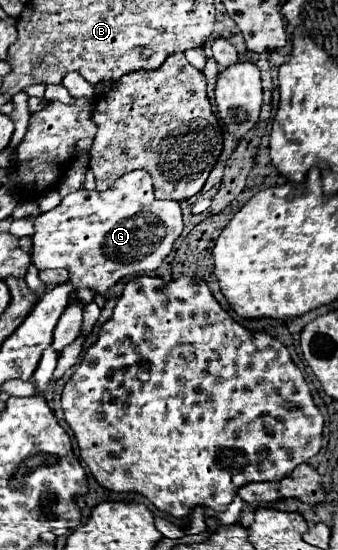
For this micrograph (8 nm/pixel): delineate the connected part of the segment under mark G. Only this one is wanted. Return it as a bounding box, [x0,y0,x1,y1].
[33,171,183,293]

